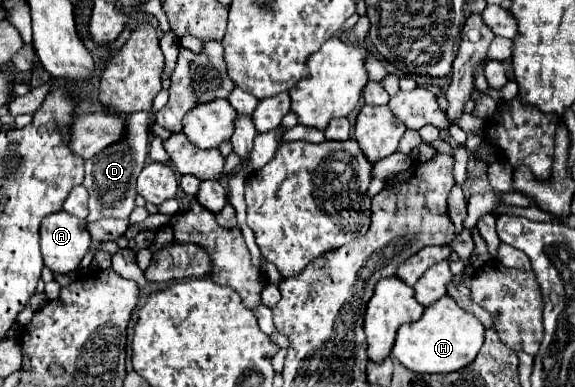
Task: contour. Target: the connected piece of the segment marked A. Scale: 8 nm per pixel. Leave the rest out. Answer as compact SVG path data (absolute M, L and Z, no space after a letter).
M60 211L42 219L40 247L48 269L54 273L72 273L88 253L90 233L84 221Z

